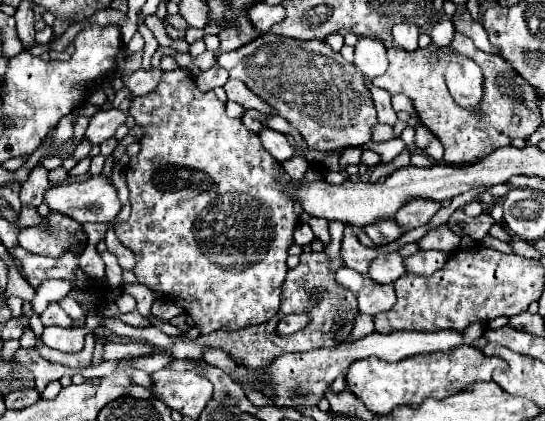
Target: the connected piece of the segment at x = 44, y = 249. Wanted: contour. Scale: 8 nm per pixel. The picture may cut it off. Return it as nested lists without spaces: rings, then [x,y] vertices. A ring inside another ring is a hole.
[[[50,213],[46,217],[44,227],[26,227],[18,235],[20,247],[44,257],[58,257],[66,245],[70,245],[70,233],[78,233],[78,237],[86,239],[80,225],[76,221],[70,221],[68,217],[62,217],[58,213]]]

